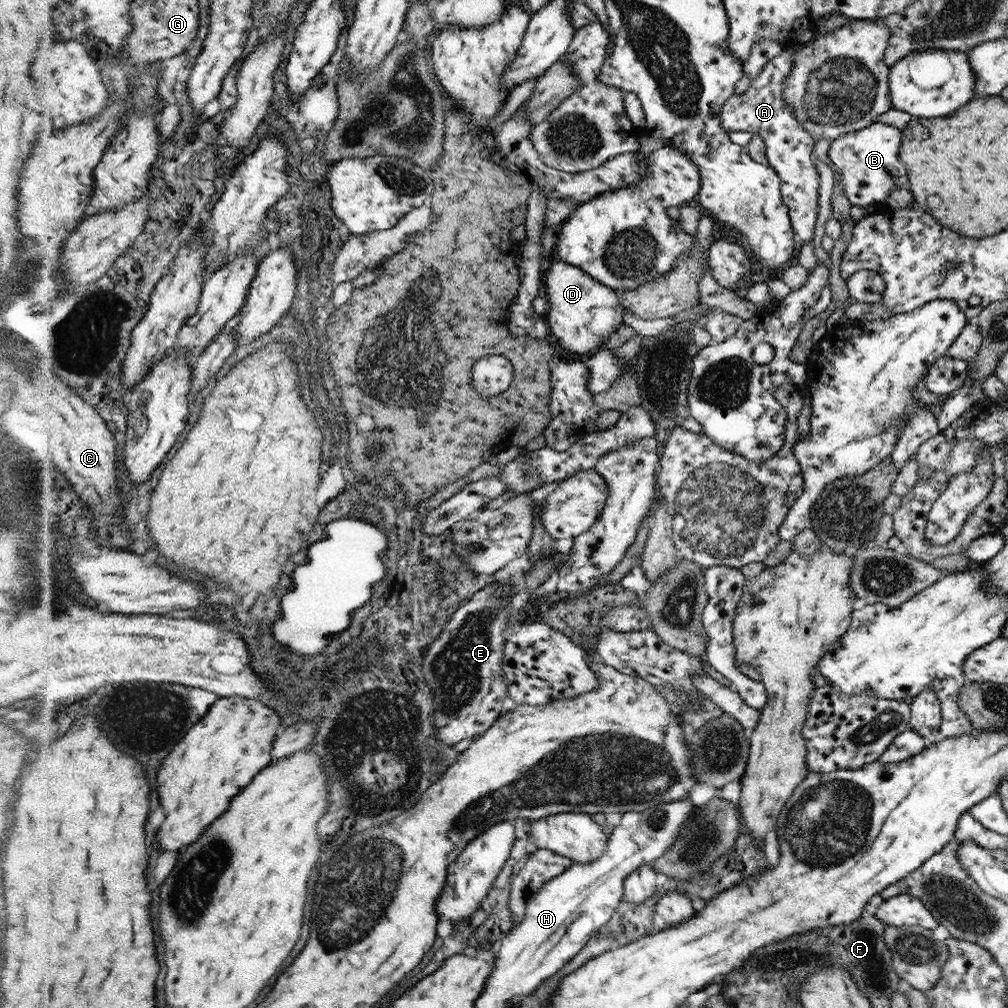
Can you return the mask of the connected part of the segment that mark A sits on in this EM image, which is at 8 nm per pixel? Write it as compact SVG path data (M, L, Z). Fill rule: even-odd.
M784 47L780 54L769 60L758 77L748 89L740 94L733 94L721 110L721 127L728 132L746 131L763 138L768 150L769 165L774 167L782 178L781 195L789 207L798 238L810 242L814 236L814 224L818 216L818 172L812 164L813 136L797 122L793 110L785 102L785 83L794 66L794 53Z

